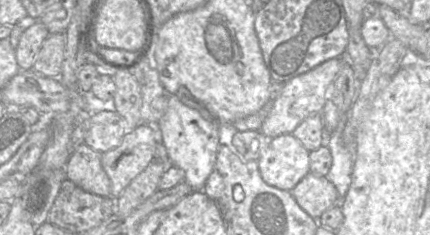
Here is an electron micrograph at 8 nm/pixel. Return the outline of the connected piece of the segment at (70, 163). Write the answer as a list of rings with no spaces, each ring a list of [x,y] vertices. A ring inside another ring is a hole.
[[[85,143],[73,148],[66,163],[66,176],[86,192],[110,197],[111,182],[102,166],[102,154]]]

